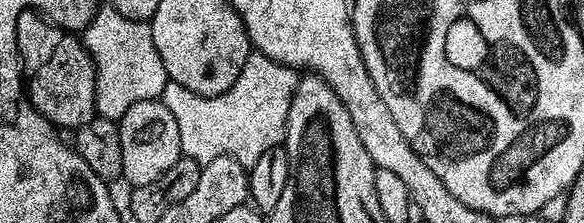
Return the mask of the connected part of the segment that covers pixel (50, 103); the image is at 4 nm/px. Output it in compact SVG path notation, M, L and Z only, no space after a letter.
M62 39L60 46L32 73L33 90L30 89L29 97L33 109L43 118L47 118L50 124L58 129L70 128L76 130L92 120L97 107L95 106L95 78L97 71L93 60L89 57L84 43L80 39Z

